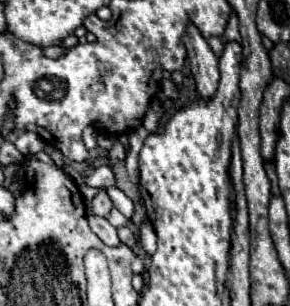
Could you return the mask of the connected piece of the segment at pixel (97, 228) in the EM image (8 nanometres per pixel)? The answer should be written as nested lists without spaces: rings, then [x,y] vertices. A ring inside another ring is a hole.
[[[89,215],[89,227],[91,227],[91,231],[93,231],[105,245],[109,245],[109,247],[119,247],[119,245],[121,245],[121,241],[119,241],[119,237],[117,237],[117,229],[111,227],[107,219]]]

